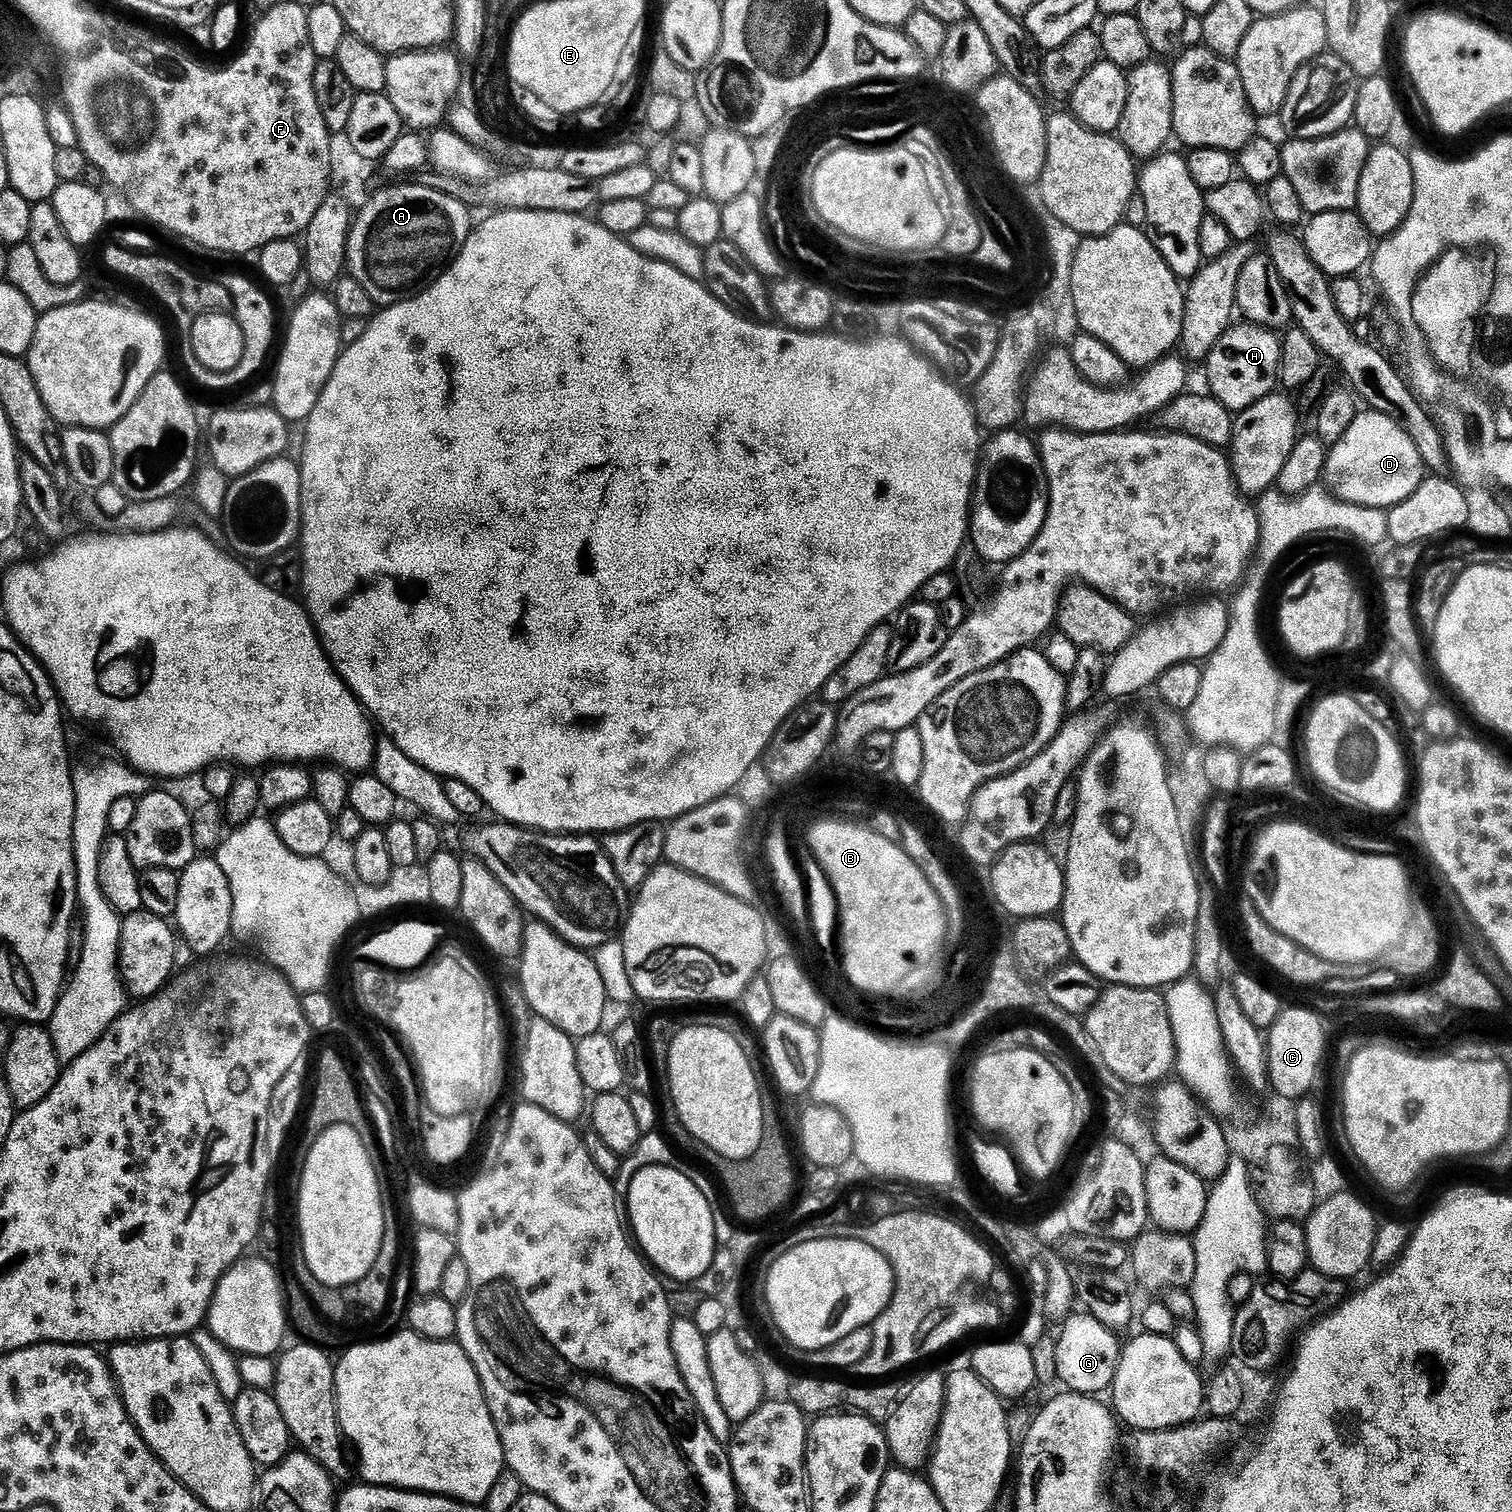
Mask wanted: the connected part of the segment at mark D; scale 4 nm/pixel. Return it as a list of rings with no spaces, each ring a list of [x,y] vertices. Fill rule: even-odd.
[[[1371,410],[1361,411],[1354,418],[1350,430],[1337,444],[1331,445],[1326,465],[1326,480],[1336,487],[1335,495],[1345,504],[1354,504],[1369,510],[1391,510],[1395,504],[1400,504],[1425,479],[1426,469],[1410,434],[1401,426],[1399,420],[1393,420],[1382,412]]]

